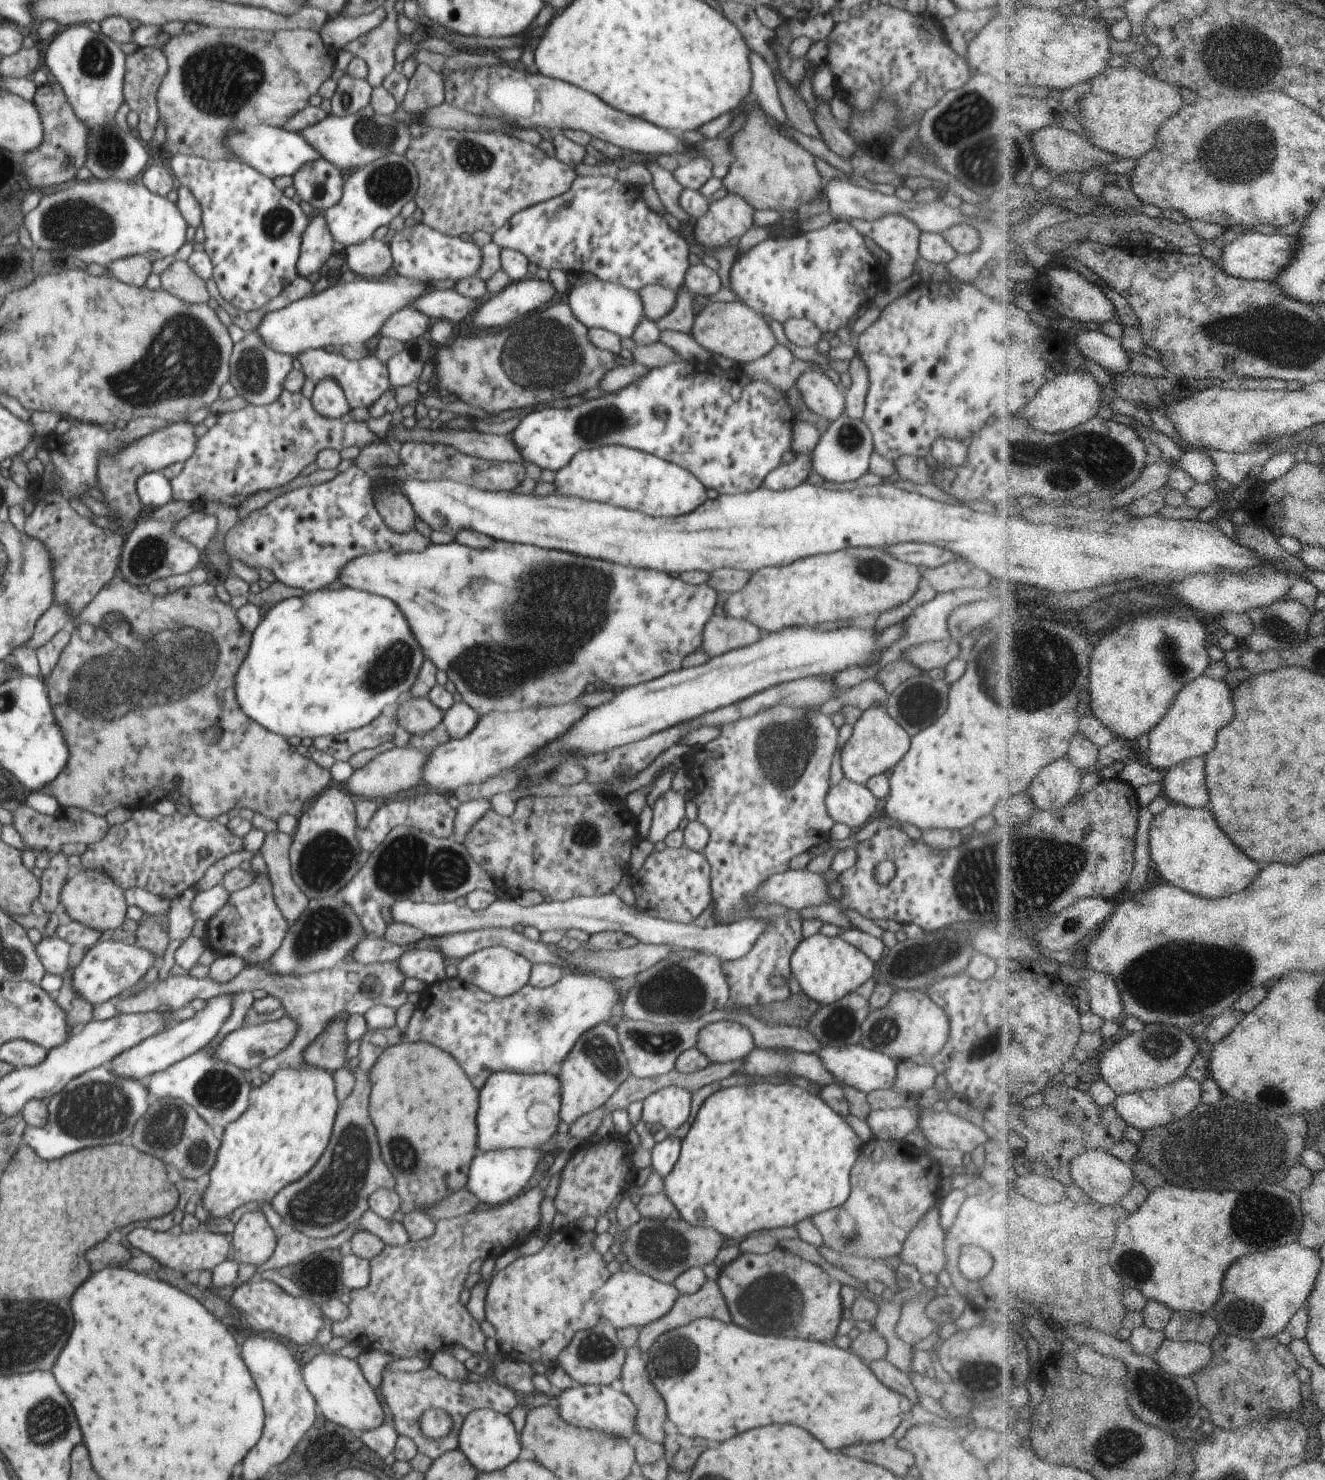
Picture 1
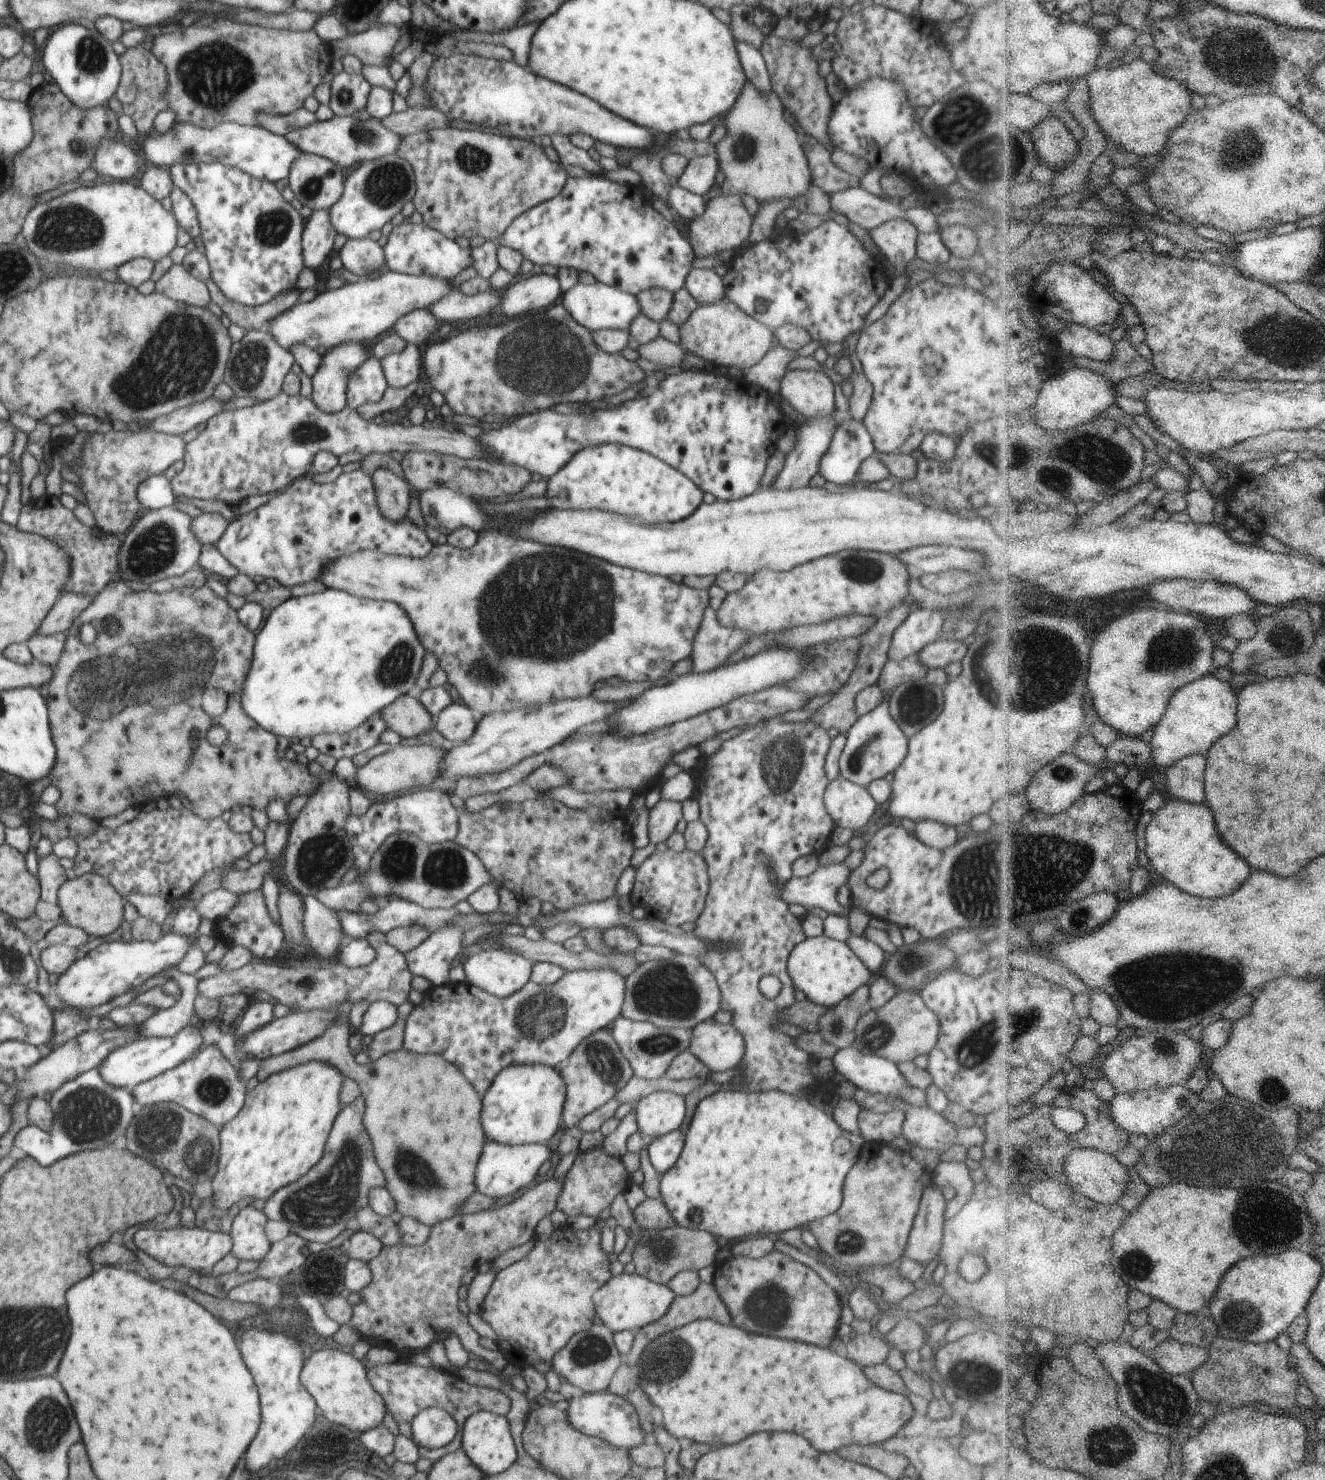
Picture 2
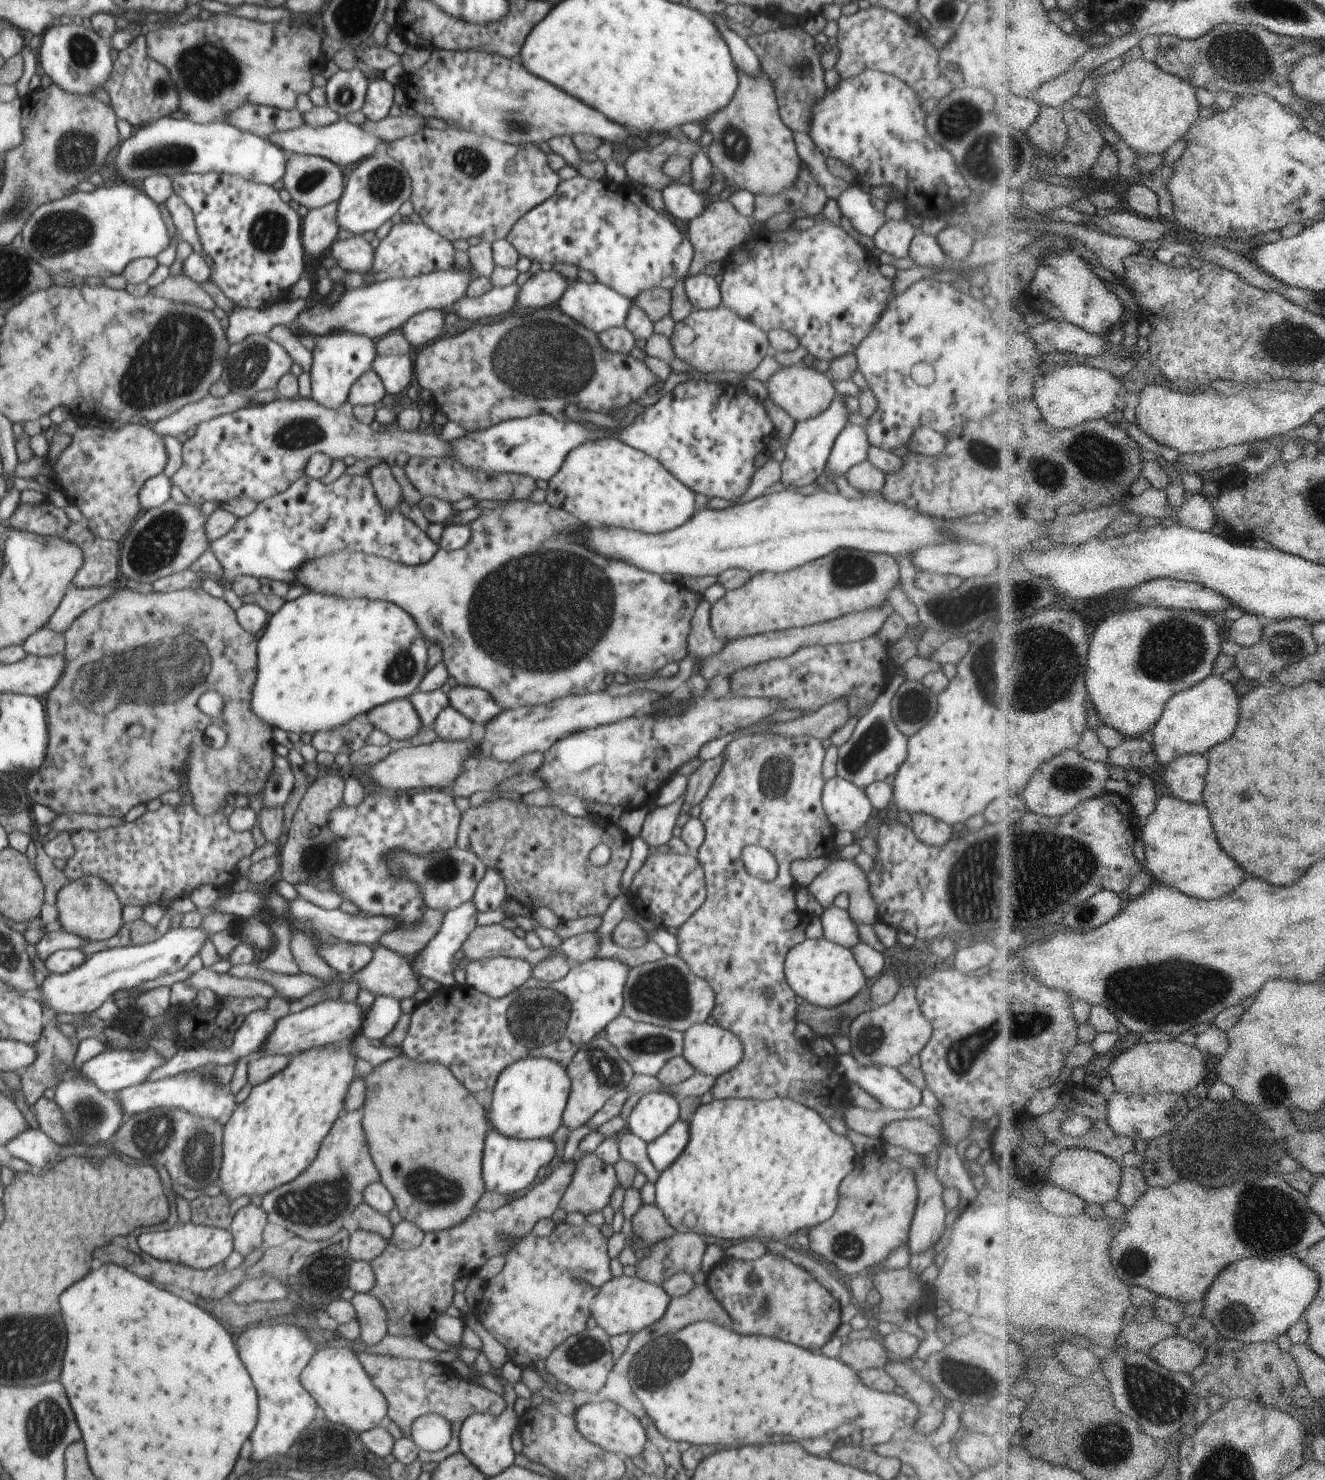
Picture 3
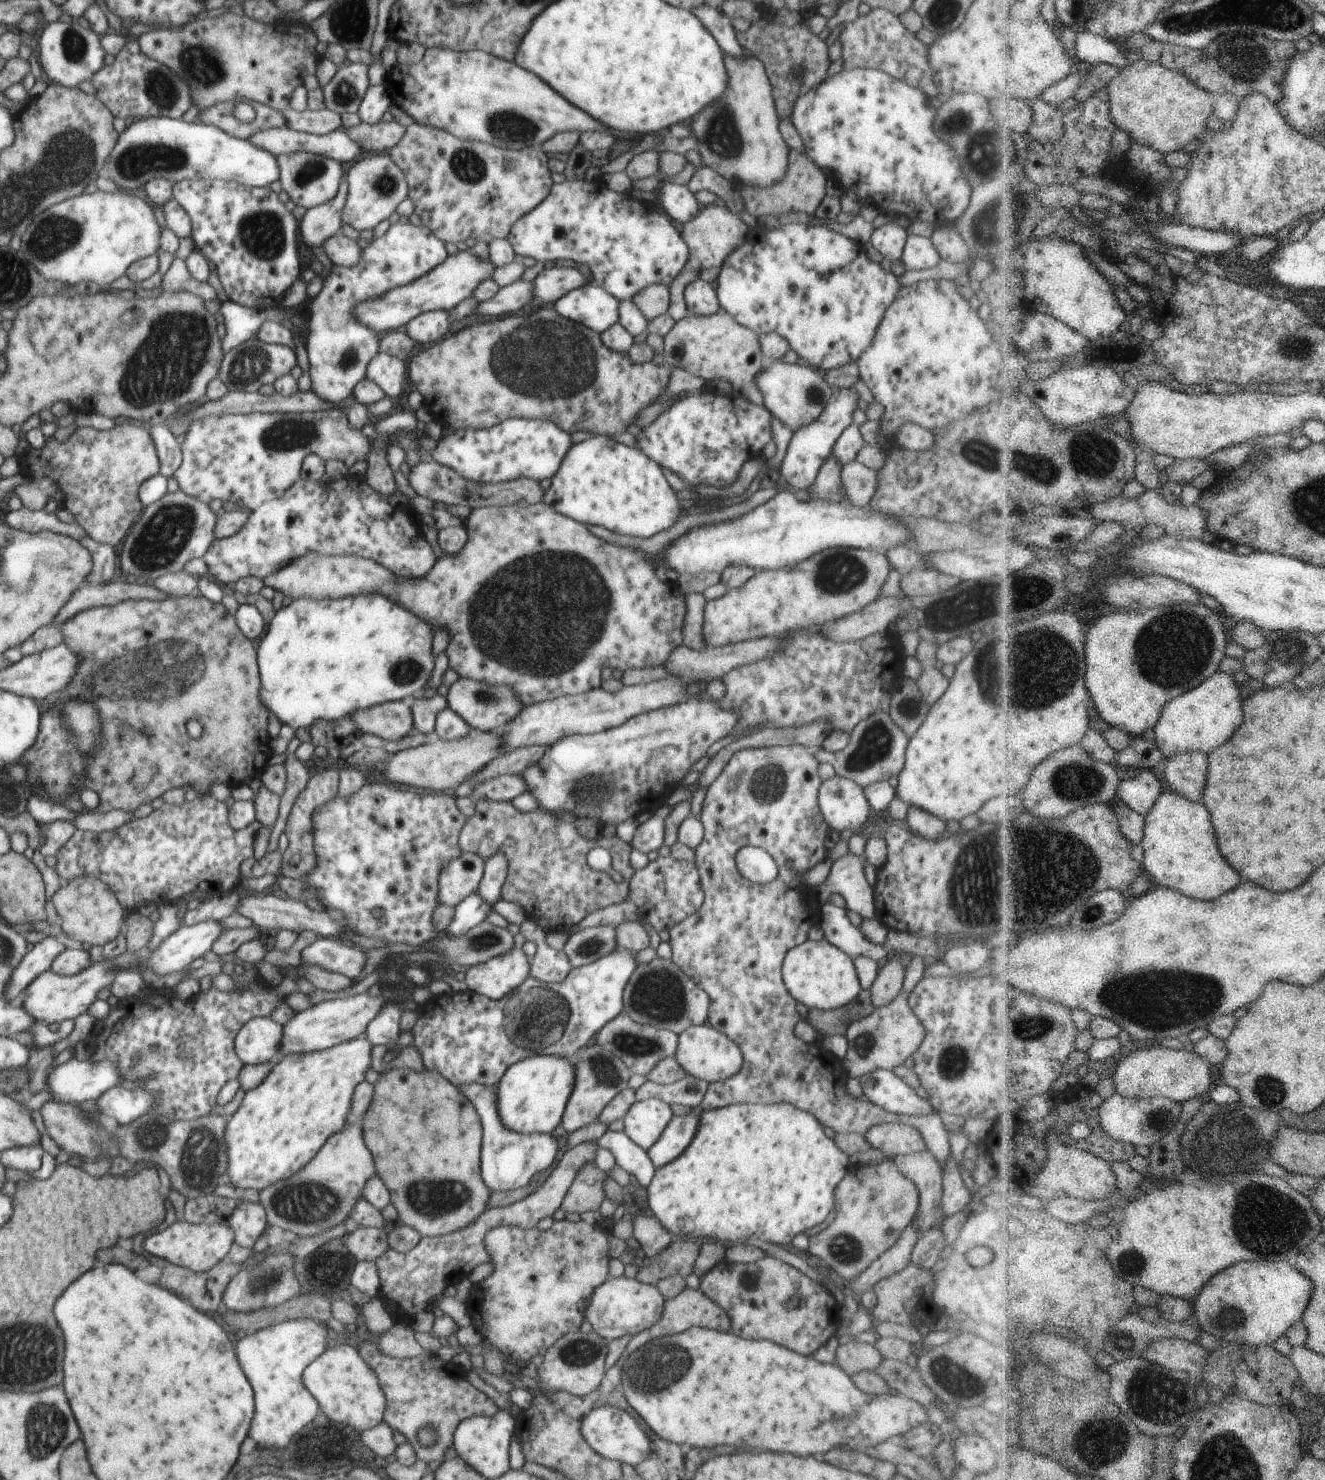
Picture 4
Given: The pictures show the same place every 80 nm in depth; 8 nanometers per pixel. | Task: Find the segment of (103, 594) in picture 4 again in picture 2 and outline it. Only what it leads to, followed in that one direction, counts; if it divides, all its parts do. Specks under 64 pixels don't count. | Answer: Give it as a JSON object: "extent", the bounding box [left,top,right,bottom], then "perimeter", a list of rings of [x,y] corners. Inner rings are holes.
{"extent":[38,592,96,635],"perimeter":[[[64,592],[58,598],[56,605],[50,610],[49,616],[42,622],[38,633],[52,635],[67,634],[73,623],[86,611],[96,596]]]}

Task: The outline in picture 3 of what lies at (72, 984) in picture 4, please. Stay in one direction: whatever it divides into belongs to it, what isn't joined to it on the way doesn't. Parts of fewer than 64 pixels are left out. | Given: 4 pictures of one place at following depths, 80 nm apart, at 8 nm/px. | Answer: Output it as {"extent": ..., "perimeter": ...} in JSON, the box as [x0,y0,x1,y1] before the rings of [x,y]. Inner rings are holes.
{"extent":[38,928,211,1014],"perimeter":[[[174,928],[156,941],[148,944],[136,944],[119,946],[92,954],[84,960],[78,968],[70,972],[46,976],[46,979],[38,990],[40,990],[40,1002],[48,1006],[54,1014],[91,1014],[102,1006],[109,998],[120,990],[128,990],[164,976],[174,974],[188,964],[192,956],[199,954],[204,942],[210,939],[211,935],[206,930],[199,928]]]}

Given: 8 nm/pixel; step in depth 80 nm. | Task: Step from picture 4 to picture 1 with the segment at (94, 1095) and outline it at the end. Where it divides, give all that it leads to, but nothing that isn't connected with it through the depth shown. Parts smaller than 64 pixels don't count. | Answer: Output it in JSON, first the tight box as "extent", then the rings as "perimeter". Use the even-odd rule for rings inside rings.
{"extent":[108,995,231,1082],"perimeter":[[[226,995],[209,999],[206,1008],[196,1012],[194,1018],[176,1023],[169,1030],[162,1030],[153,1034],[140,1044],[121,1052],[111,1060],[108,1068],[117,1077],[143,1082],[147,1076],[166,1070],[174,1063],[188,1058],[200,1049],[204,1049],[212,1044],[221,1024],[228,1018],[231,1011],[231,996]]]}

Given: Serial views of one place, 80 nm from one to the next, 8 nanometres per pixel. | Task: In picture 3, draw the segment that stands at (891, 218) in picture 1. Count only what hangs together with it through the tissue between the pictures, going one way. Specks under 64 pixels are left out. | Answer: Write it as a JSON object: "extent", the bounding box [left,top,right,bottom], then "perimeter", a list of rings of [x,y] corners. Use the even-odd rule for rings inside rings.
{"extent":[872,219,916,258],"perimeter":[[[906,219],[888,220],[874,234],[872,240],[875,248],[894,256],[894,258],[906,258],[909,256],[912,238],[916,236],[915,222]]]}

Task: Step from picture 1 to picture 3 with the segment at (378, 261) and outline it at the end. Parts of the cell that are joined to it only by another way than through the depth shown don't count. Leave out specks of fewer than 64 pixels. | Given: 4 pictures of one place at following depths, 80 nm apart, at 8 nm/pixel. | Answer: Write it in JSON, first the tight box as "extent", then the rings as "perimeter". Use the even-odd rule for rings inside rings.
{"extent":[328,235,374,274],"perimeter":[[[356,235],[346,240],[336,239],[330,246],[328,255],[332,262],[348,272],[366,274],[372,272],[374,266],[374,248],[362,235]]]}

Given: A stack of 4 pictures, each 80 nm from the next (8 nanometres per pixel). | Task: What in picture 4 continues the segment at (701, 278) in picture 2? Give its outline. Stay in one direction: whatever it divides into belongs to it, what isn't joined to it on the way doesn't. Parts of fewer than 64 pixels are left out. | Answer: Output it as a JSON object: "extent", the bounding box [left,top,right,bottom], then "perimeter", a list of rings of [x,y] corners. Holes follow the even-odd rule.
{"extent":[684,280,721,316],"perimeter":[[[704,280],[688,284],[684,297],[689,316],[711,316],[721,310],[716,290]]]}

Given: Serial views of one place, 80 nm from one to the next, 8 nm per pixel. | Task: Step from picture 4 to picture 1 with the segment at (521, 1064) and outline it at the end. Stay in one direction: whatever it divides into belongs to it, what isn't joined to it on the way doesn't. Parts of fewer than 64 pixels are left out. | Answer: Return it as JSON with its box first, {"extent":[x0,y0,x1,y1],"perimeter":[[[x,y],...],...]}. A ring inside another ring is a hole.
{"extent":[478,1073,561,1151],"perimeter":[[[492,1073],[479,1090],[478,1151],[548,1148],[548,1140],[557,1132],[561,1121],[561,1100],[561,1082],[552,1073]]]}

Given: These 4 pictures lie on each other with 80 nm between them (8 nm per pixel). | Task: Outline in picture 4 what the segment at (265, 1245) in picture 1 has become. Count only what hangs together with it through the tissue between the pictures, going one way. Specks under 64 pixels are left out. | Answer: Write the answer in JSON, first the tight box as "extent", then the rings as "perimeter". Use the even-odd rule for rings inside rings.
{"extent":[229,1201,267,1248],"perimeter":[[[240,1201],[229,1219],[235,1243],[244,1248],[253,1248],[267,1226],[265,1209],[261,1203]]]}

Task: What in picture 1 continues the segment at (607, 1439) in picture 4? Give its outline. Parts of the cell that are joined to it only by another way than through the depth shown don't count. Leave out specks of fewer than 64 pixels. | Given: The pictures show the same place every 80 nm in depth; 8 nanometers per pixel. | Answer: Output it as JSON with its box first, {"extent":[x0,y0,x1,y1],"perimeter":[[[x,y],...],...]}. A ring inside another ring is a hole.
{"extent":[553,1385,638,1442],"perimeter":[[[580,1385],[563,1391],[554,1390],[553,1397],[558,1402],[562,1418],[579,1429],[595,1430],[609,1433],[620,1439],[634,1442],[638,1438],[636,1426],[636,1405],[623,1392],[613,1390],[611,1386]]]}

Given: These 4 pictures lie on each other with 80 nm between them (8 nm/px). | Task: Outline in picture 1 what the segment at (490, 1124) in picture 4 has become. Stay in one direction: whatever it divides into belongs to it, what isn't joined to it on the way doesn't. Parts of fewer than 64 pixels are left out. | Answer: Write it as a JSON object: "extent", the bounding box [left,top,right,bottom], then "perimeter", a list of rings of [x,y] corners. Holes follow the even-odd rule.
{"extent":[466,1148,546,1204],"perimeter":[[[513,1148],[491,1151],[479,1151],[471,1162],[469,1179],[466,1188],[472,1191],[476,1198],[484,1204],[504,1204],[512,1196],[517,1196],[520,1190],[532,1178],[538,1162],[546,1153],[546,1148]]]}

